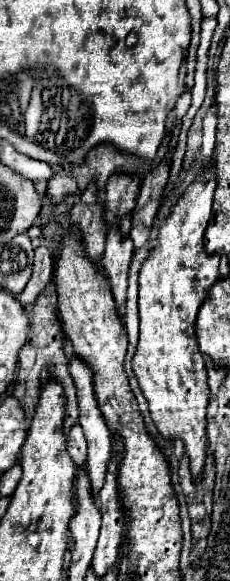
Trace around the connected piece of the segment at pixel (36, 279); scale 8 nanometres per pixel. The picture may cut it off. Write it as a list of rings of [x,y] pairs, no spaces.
[[[41,241],[41,247],[35,249],[35,267],[33,267],[31,279],[29,279],[27,287],[23,289],[23,293],[17,295],[17,299],[19,299],[23,305],[33,303],[33,301],[39,297],[39,293],[47,287],[51,275],[53,275],[53,255],[51,255],[51,251],[47,249],[47,243]]]

